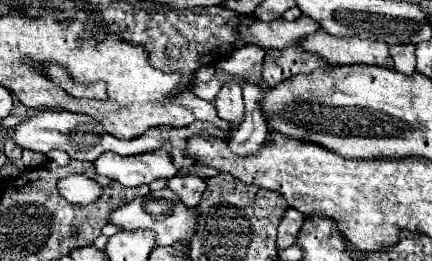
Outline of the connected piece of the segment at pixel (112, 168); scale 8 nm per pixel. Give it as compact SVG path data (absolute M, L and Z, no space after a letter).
M155 151L145 155L121 157L117 153L103 153L95 161L95 169L99 175L111 177L125 187L149 185L155 179L171 179L179 173L179 169L171 163L167 151Z

